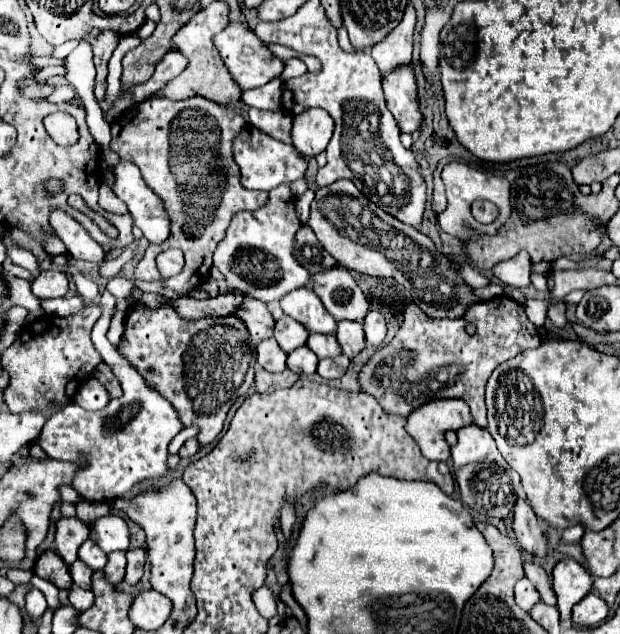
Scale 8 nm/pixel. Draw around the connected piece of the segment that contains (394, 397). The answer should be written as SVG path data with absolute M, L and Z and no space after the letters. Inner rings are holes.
M499 296L499 298L487 300L487 302L475 304L467 310L465 318L459 318L459 320L429 318L417 304L411 302L405 308L405 322L403 322L401 330L385 348L381 348L379 352L373 354L373 358L361 370L359 382L361 382L363 390L367 394L375 396L387 412L393 412L399 416L409 416L415 408L419 408L425 402L435 400L435 398L461 398L471 408L473 424L485 428L487 426L487 410L485 410L483 396L485 396L485 384L487 384L491 372L505 360L517 356L519 352L523 352L527 348L537 348L537 346L541 346L539 330L529 318L527 318L527 326L525 326L525 306L515 302L513 298ZM467 324L475 324L477 332L473 336L469 336L465 332Z

